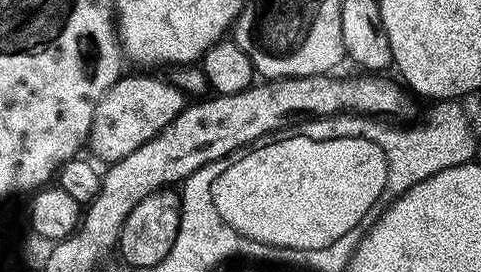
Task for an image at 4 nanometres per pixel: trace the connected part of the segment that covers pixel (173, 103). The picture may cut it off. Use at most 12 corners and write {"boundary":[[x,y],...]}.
{"boundary":[[124,74],[95,110],[89,151],[110,165],[184,109],[163,79]]}

